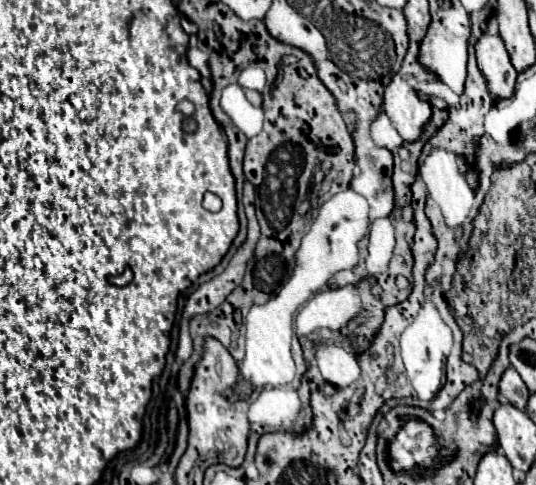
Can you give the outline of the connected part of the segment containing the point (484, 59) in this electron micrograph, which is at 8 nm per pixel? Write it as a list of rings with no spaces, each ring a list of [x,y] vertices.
[[[484,33],[476,43],[476,59],[478,69],[486,79],[486,87],[494,99],[506,99],[514,93],[516,71],[510,67],[510,57],[506,55],[506,47],[498,35]]]

